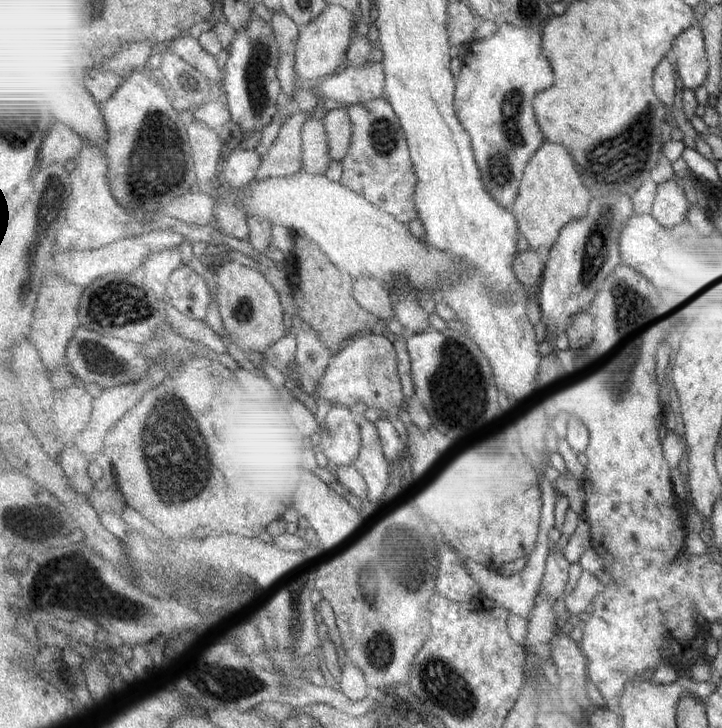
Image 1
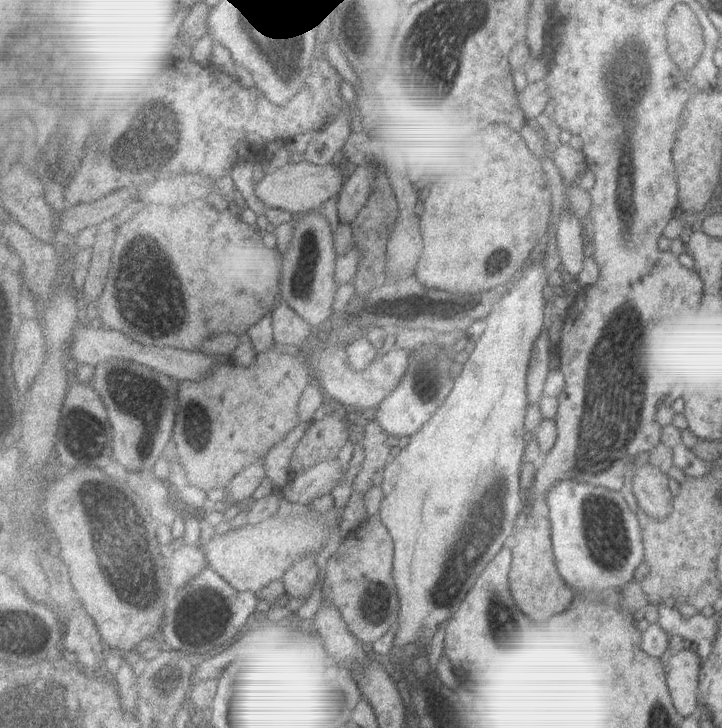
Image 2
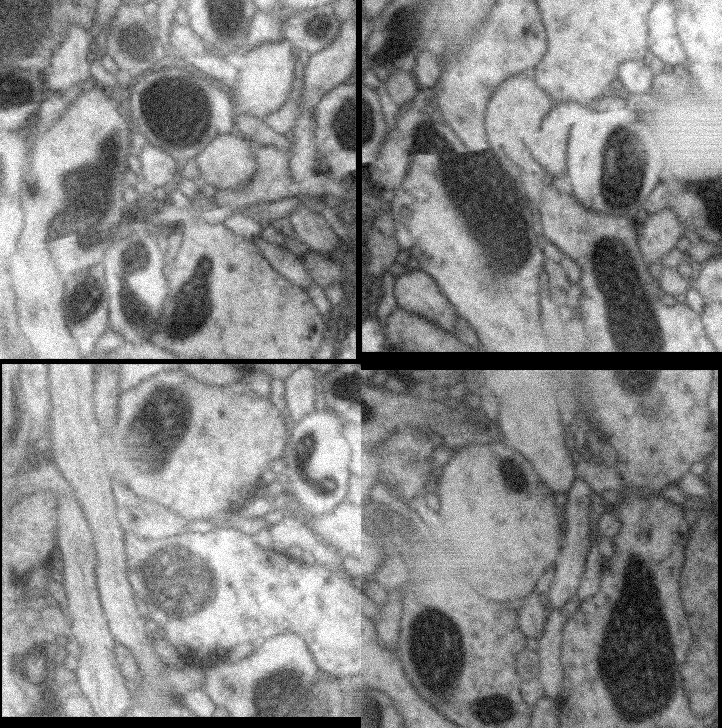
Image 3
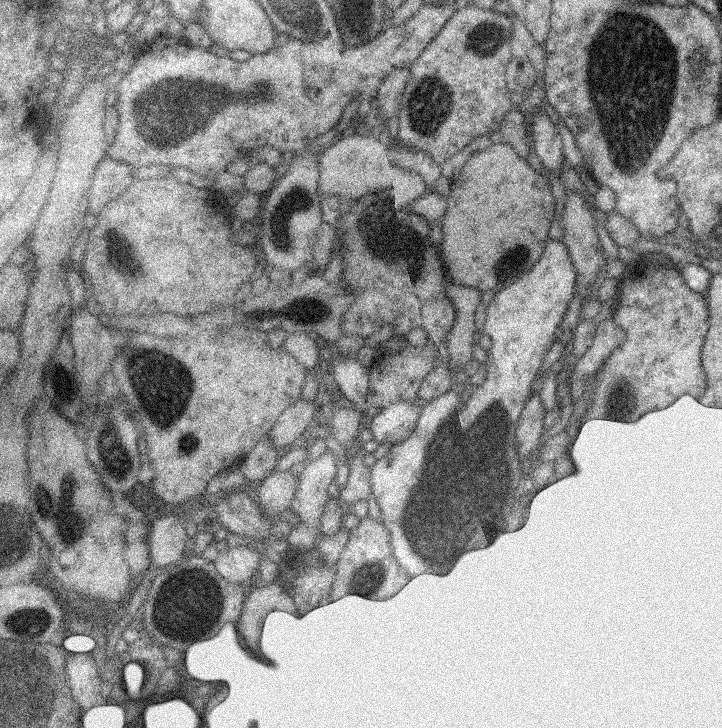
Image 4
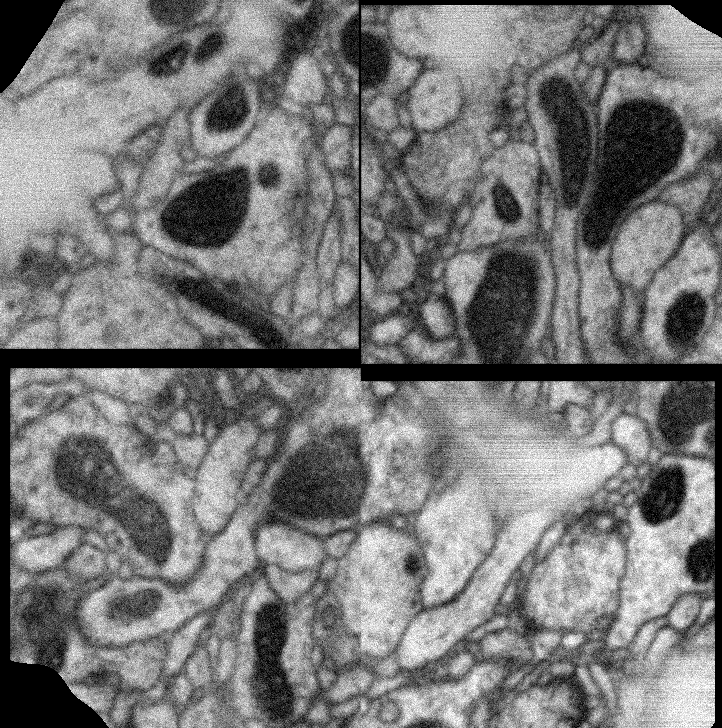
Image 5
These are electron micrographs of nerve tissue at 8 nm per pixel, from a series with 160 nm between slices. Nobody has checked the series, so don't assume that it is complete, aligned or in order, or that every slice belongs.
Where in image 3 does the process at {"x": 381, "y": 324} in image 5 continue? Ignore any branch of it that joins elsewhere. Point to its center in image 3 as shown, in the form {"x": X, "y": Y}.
{"x": 367, "y": 342}

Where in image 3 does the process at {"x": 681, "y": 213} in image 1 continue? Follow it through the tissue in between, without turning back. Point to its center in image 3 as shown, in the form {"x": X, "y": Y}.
{"x": 662, "y": 234}

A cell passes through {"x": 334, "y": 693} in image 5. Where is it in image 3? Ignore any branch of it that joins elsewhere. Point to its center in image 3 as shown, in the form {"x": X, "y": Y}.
{"x": 571, "y": 568}

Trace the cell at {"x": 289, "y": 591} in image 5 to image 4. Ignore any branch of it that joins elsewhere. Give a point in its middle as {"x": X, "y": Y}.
{"x": 416, "y": 159}

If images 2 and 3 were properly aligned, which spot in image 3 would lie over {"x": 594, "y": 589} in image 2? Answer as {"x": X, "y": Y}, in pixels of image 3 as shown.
{"x": 609, "y": 122}

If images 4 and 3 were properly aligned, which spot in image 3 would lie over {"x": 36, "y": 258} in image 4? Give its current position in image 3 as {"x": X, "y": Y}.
{"x": 58, "y": 441}

